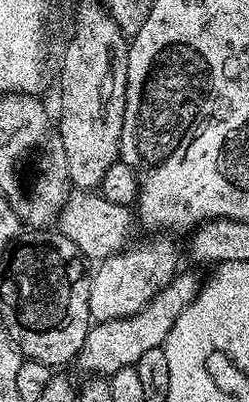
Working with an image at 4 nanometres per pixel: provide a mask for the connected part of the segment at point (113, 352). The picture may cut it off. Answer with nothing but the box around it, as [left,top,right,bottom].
[76,273,199,378]

